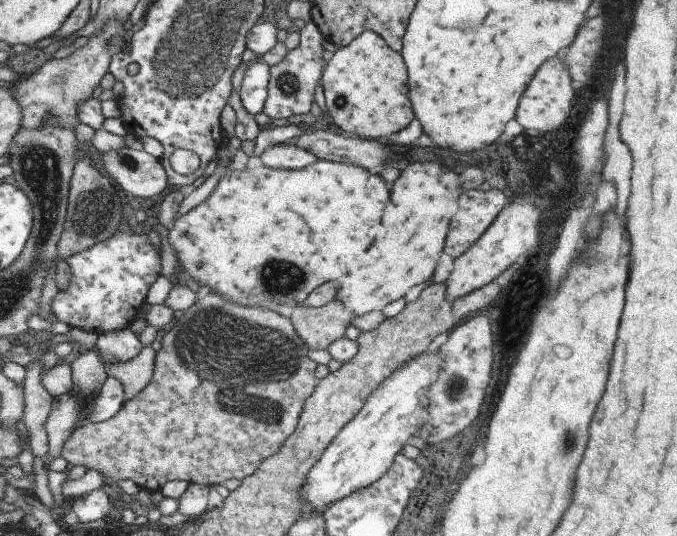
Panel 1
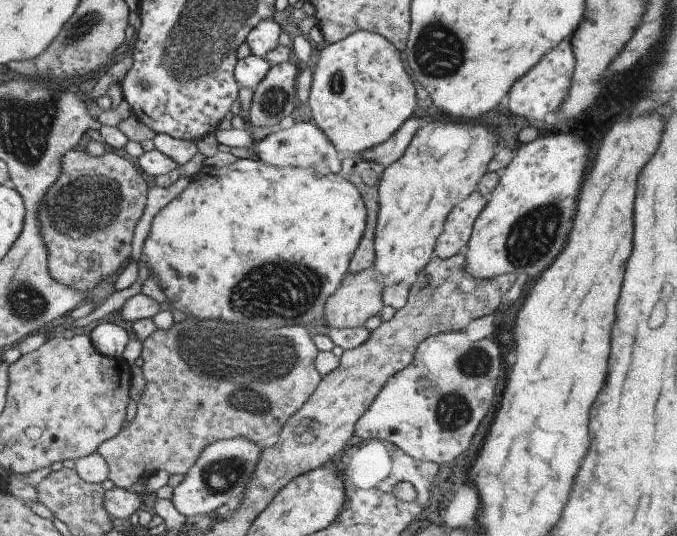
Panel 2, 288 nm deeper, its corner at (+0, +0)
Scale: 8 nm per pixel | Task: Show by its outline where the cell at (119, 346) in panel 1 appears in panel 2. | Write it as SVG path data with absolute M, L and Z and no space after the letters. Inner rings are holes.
M103 322L101 326L97 326L91 332L91 340L95 350L109 358L121 358L127 344L131 342L129 332L115 322Z

